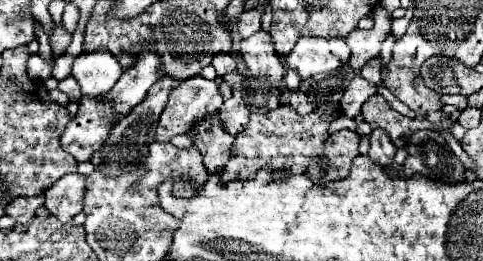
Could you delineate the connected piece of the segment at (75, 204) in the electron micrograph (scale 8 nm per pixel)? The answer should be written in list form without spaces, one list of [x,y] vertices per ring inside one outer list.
[[[67,173],[45,191],[45,207],[59,221],[69,221],[83,209],[85,175]]]

